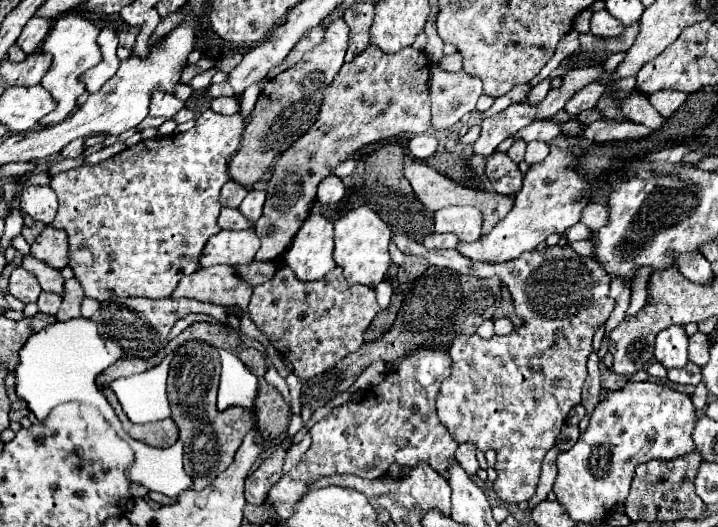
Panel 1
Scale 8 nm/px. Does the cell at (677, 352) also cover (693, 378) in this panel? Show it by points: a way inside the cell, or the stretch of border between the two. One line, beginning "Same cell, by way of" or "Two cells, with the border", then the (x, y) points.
Two cells, with the border (668, 370), (684, 368), (684, 366), (686, 366), (686, 364), (688, 364), (689, 361)

